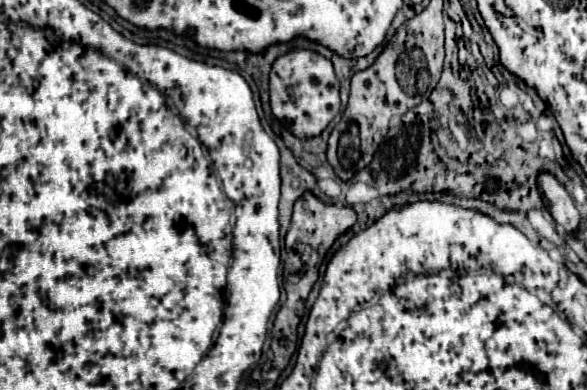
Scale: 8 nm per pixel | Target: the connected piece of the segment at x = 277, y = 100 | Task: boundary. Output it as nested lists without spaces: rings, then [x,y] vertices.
[[[292,50],[286,56],[280,56],[270,71],[271,112],[290,130],[296,138],[314,138],[334,120],[340,110],[338,80],[332,68],[332,62],[310,50]]]

